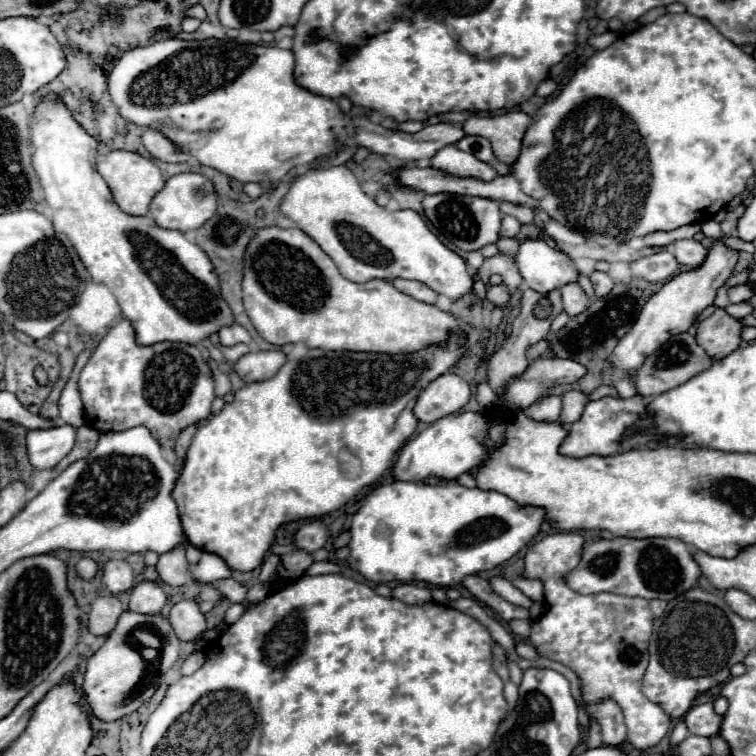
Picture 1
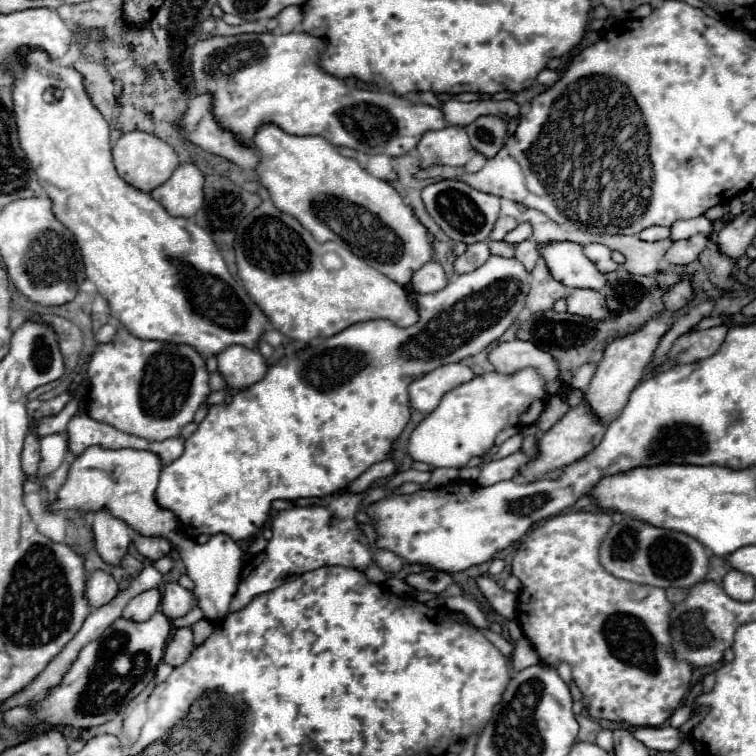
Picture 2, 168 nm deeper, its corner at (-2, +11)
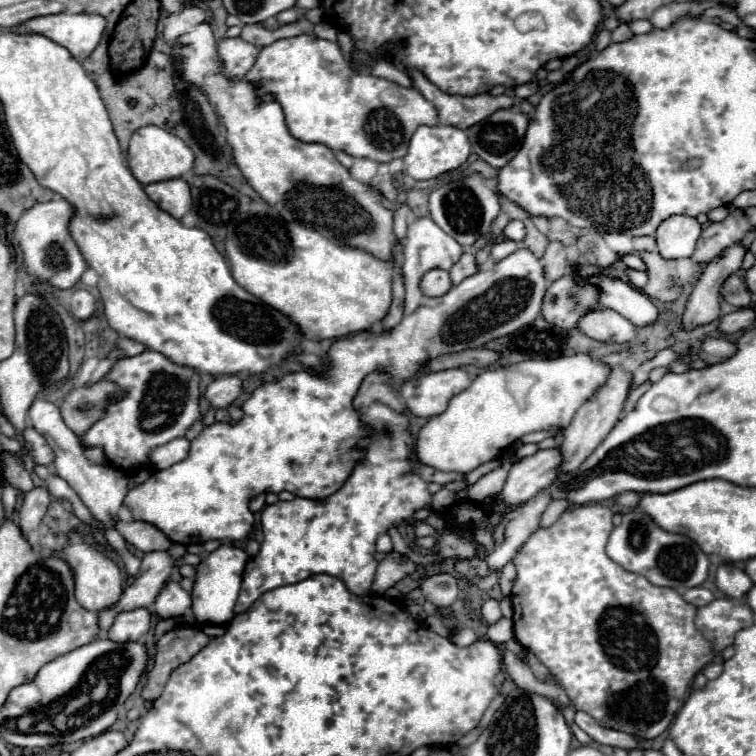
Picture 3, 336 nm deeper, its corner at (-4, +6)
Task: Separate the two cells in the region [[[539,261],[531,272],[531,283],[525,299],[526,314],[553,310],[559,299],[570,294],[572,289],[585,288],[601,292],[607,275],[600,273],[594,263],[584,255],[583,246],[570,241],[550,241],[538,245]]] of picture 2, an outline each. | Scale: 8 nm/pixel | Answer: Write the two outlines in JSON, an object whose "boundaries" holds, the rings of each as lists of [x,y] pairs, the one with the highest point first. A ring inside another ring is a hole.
{"boundaries":[[[[550,241],[538,245],[539,258],[545,262],[554,280],[572,289],[585,288],[601,292],[607,275],[600,273],[584,255],[583,246],[570,241]]],[[[542,258],[531,272],[531,283],[525,299],[526,314],[536,314],[553,310],[559,299],[570,294],[571,289],[554,280]]]]}

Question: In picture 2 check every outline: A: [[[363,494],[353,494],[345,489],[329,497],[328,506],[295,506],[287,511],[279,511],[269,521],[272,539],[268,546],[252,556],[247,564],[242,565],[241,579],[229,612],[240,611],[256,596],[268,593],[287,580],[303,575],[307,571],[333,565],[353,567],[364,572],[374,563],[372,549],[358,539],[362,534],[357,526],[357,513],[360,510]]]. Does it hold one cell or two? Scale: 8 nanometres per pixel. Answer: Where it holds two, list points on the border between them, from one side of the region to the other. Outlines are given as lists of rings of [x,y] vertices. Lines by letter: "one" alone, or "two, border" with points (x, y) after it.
A: one

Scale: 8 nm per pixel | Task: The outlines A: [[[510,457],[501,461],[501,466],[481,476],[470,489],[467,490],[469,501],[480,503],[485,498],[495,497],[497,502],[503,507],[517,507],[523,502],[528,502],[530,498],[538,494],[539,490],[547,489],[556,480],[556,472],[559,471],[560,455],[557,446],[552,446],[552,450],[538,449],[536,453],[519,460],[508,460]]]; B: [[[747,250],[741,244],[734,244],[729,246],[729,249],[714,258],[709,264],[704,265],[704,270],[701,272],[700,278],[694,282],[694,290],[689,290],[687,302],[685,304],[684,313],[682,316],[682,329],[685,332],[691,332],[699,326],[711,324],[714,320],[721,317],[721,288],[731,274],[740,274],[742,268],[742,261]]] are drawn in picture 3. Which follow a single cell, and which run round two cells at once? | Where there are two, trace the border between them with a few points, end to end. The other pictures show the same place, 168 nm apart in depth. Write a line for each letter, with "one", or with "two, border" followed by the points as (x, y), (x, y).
A: two, border (515, 461), (510, 466), (506, 479), (496, 497)
B: one

